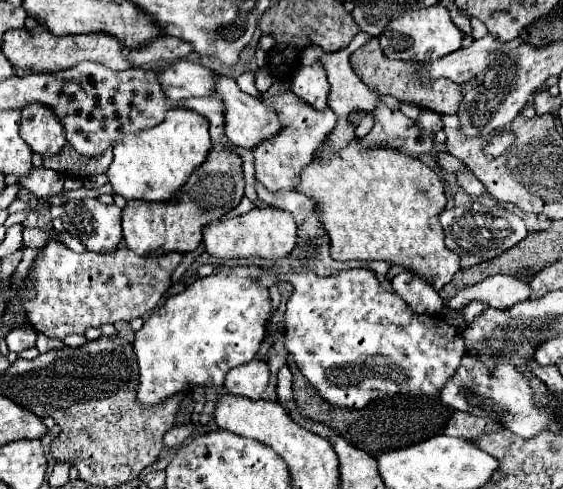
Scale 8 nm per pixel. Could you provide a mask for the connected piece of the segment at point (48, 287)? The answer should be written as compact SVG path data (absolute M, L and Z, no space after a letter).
M51 241L43 249L37 251L37 257L39 259L35 259L35 265L33 265L35 267L35 273L33 273L35 275L35 281L33 281L35 299L25 303L27 317L37 333L43 333L59 341L63 341L71 333L83 335L89 327L101 327L101 325L115 323L115 321L131 321L135 317L145 317L157 307L159 299L169 289L171 275L183 259L183 255L179 253L167 253L159 257L141 257L125 249L123 241L119 243L119 249L115 253L103 253L103 255L91 253L91 251L77 255L71 249L67 249L63 243Z

